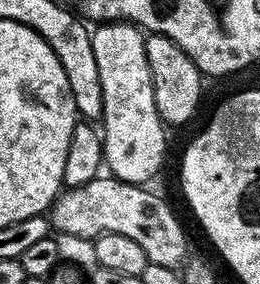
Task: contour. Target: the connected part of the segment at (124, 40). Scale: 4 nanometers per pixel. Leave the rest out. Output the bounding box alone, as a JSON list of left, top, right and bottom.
[91,21,167,185]

